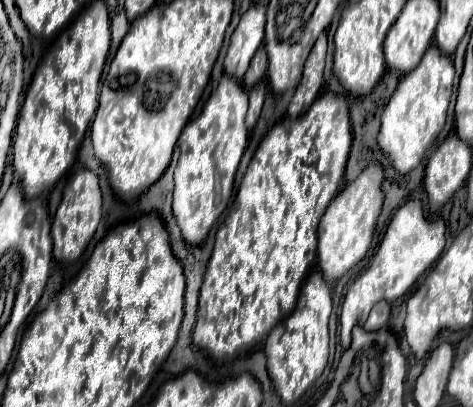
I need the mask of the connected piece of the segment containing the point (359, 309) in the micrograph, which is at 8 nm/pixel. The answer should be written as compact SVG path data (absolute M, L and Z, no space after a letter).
M409 200L395 212L371 266L347 290L347 296L345 296L345 302L343 302L343 308L341 308L341 334L339 334L341 346L345 350L351 344L353 326L355 324L363 326L367 316L369 316L369 310L379 300L393 302L395 298L403 296L417 282L417 278L435 264L435 260L443 252L443 246L445 246L445 224L443 224L443 220L429 222L423 216L423 204L419 200Z

